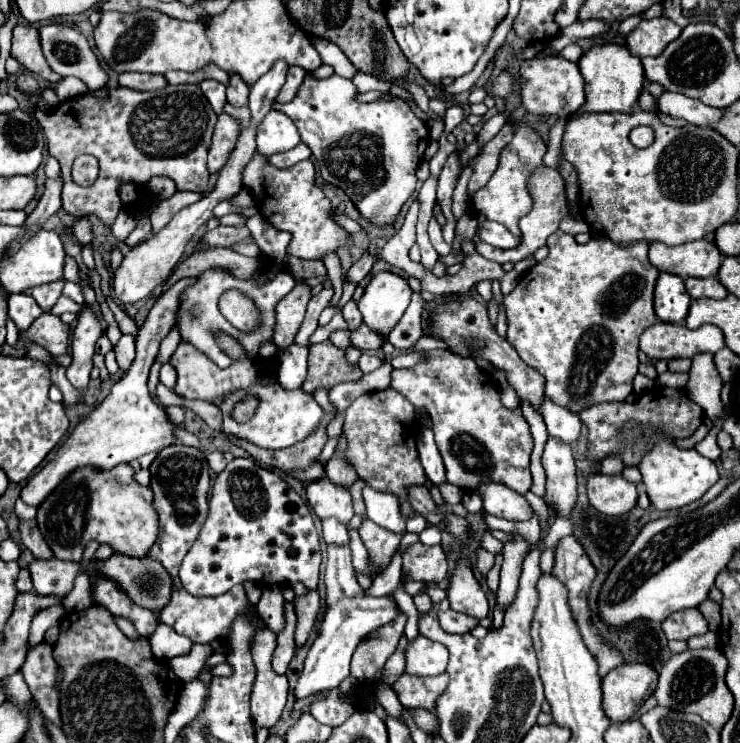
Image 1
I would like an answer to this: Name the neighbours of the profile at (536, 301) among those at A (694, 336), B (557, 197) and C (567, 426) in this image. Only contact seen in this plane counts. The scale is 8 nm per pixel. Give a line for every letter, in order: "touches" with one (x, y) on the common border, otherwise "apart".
A: touches (643, 332)
B: touches (550, 235)
C: touches (560, 403)

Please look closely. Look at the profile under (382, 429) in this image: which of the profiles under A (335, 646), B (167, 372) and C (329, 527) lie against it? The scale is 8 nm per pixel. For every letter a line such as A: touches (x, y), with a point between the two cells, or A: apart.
A: apart
B: apart
C: apart

